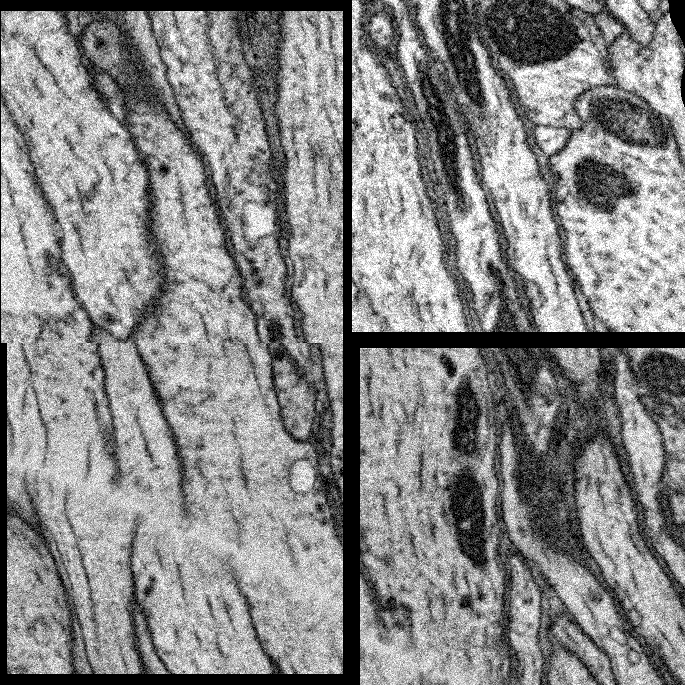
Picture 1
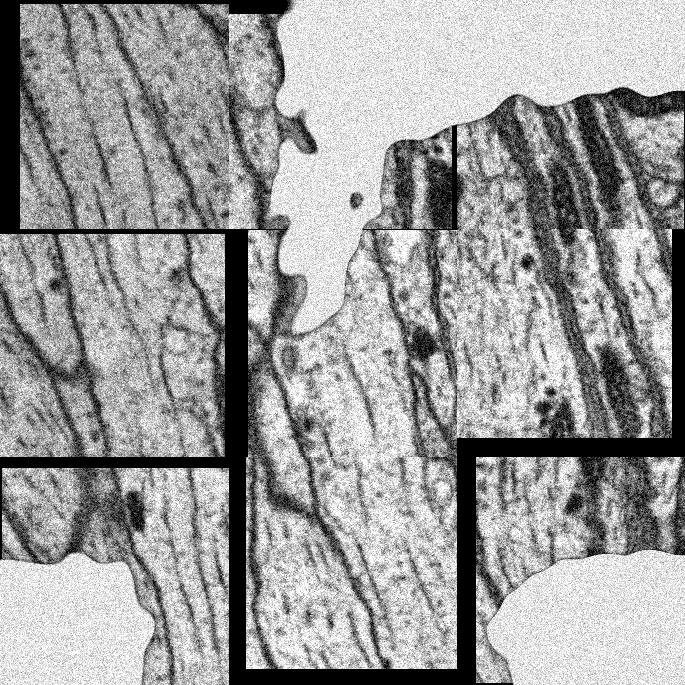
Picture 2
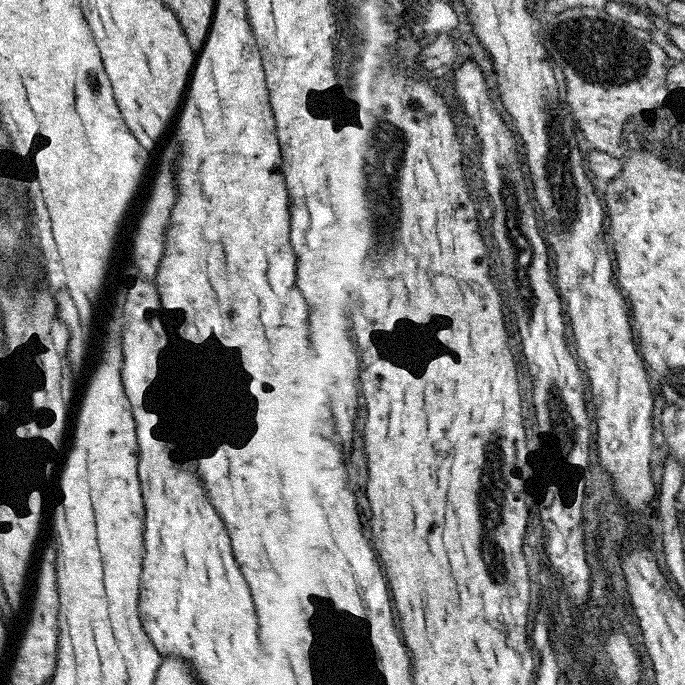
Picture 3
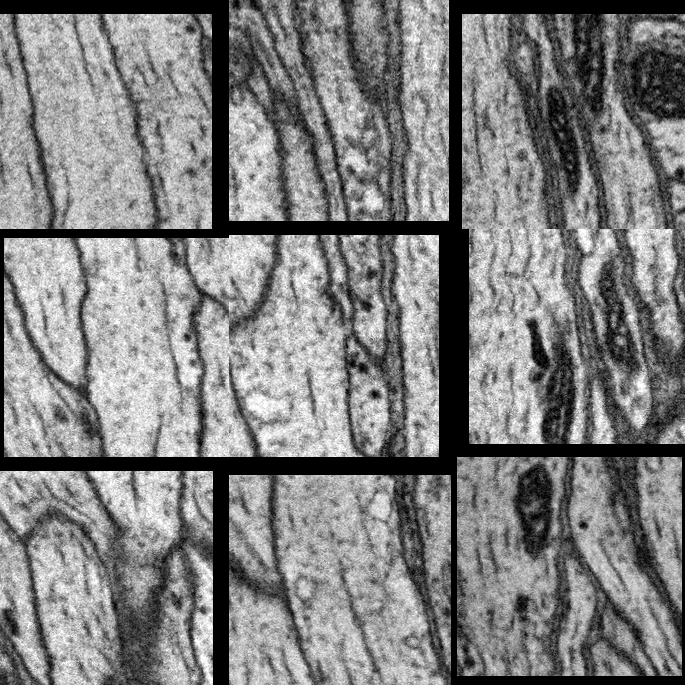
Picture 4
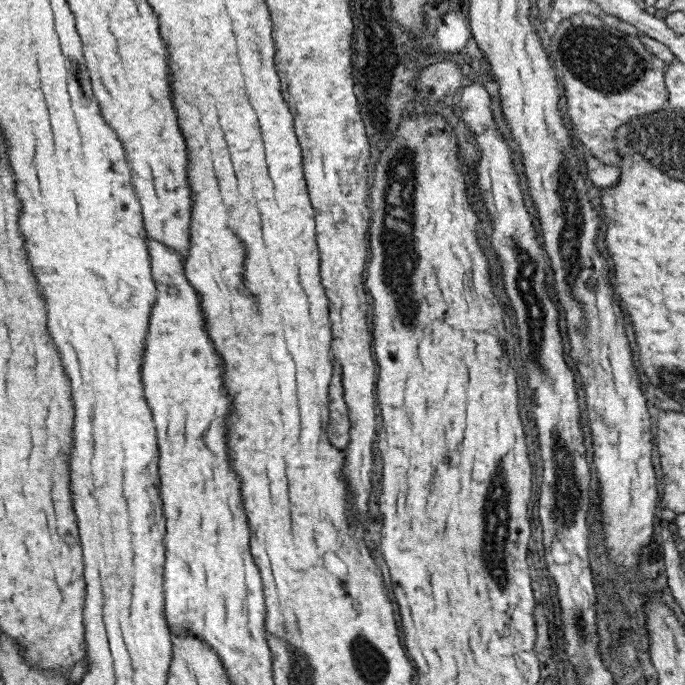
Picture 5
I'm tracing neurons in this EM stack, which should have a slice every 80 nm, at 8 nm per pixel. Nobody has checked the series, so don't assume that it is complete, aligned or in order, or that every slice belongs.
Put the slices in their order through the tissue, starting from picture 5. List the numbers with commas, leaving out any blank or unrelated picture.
5, 3, 2, 1, 4

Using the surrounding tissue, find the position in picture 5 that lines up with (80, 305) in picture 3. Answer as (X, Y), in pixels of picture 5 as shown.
(50, 287)

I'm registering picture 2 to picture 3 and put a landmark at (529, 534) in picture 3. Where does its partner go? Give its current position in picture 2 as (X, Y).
(630, 545)

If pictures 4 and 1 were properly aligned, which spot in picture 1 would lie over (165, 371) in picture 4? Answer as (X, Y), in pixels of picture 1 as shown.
(67, 379)

